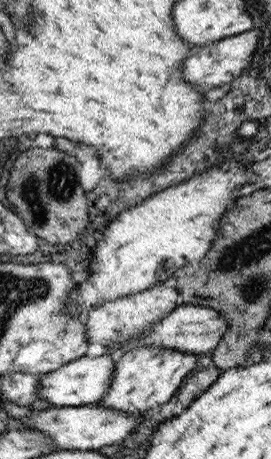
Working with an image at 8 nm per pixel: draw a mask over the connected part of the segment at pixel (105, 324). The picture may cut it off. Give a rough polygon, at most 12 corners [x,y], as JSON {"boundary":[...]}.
{"boundary":[[159,282],[89,312],[87,341],[108,350],[141,338],[174,310],[179,292]]}

